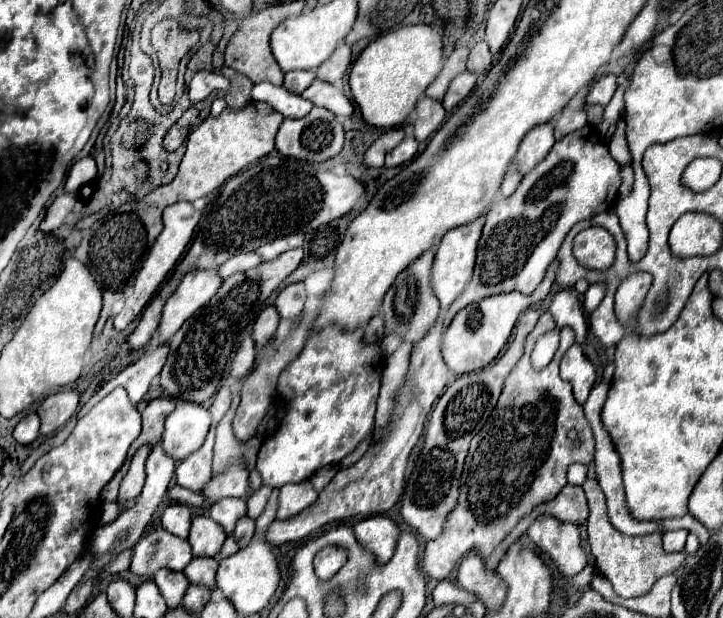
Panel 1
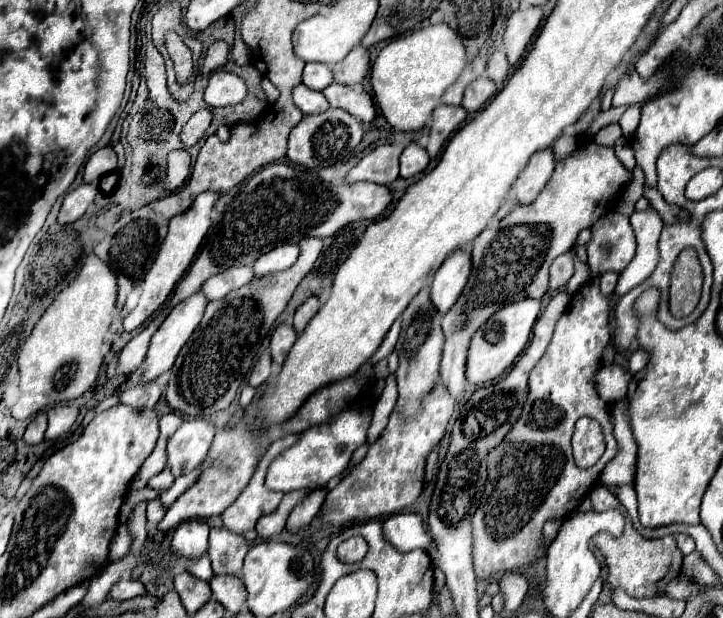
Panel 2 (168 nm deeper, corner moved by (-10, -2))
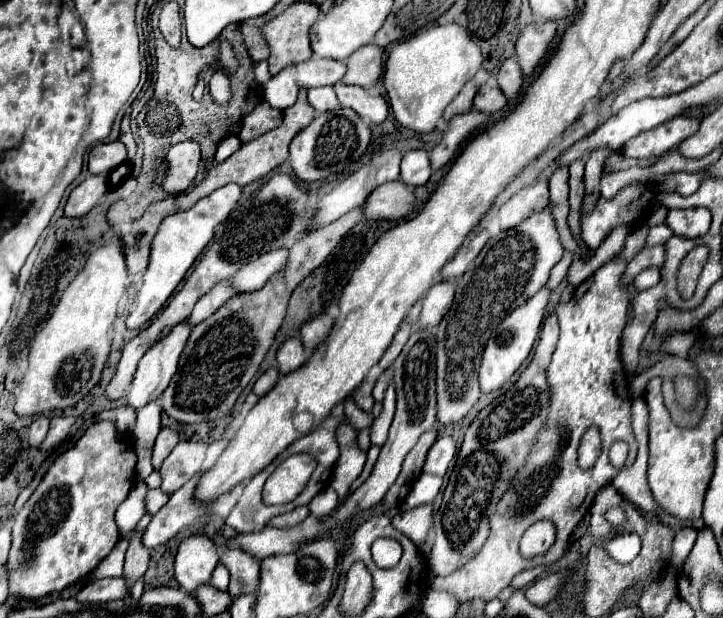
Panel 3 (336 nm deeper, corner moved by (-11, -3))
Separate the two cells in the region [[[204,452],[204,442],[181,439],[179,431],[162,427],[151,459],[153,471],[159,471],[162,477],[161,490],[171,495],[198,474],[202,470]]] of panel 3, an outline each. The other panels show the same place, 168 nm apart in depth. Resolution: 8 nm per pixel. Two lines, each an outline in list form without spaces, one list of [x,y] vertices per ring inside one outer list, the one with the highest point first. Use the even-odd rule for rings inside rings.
[[[168,427],[161,428],[153,446],[151,459],[153,471],[159,471],[164,459],[169,456],[169,453],[172,452],[179,440],[181,440],[179,431]]]
[[[179,440],[159,469],[162,477],[161,490],[171,495],[198,474],[202,470],[204,452],[206,452],[204,442]]]

